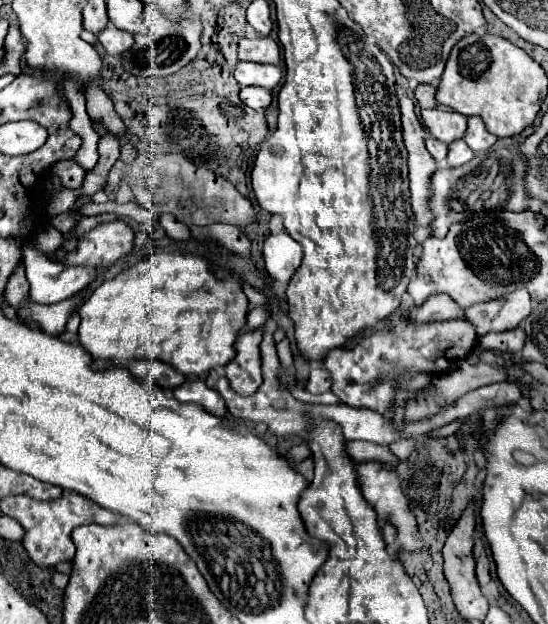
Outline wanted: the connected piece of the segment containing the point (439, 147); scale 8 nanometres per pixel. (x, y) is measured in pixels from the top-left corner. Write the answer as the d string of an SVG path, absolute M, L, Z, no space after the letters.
M428 136L428 138L426 138L426 148L428 148L428 152L430 152L432 156L434 156L434 160L442 162L442 160L446 158L446 152L448 152L448 146L446 146L444 142L438 142L436 138Z

